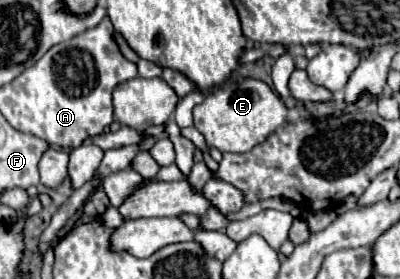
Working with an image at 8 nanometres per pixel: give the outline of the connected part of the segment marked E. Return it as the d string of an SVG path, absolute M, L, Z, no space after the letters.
M244 79L242 83L230 83L206 95L194 109L194 125L206 137L210 147L232 153L250 151L254 145L264 143L278 127L288 121L288 107L284 101L260 79Z

